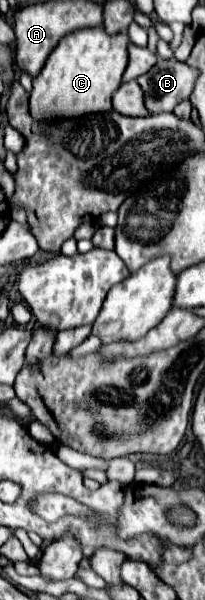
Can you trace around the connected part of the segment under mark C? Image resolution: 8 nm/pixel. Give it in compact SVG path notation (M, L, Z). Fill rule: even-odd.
M84 27L64 35L42 71L34 77L30 113L34 117L42 117L42 113L46 117L78 117L78 113L110 111L110 97L122 83L122 73L128 65L128 45L128 31L110 35L104 27Z

